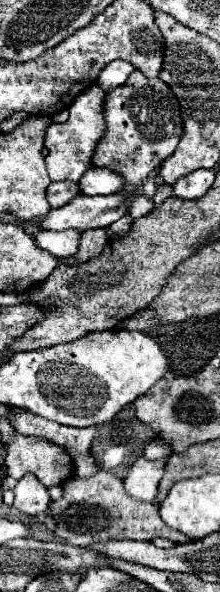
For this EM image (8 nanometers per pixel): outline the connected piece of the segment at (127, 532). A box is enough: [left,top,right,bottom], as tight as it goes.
[50,469,190,547]

